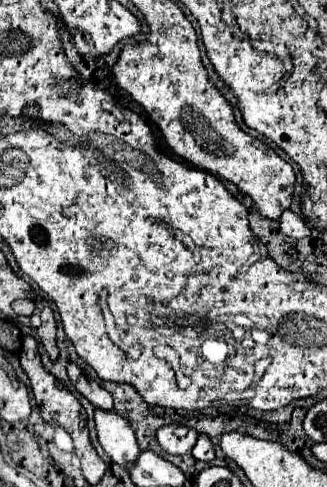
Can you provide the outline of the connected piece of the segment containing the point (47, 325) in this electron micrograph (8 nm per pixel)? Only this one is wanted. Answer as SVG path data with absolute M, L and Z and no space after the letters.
M45 304L43 310L39 312L39 316L41 316L41 326L35 332L37 332L39 340L43 342L47 354L51 356L51 360L55 360L59 350L57 350L57 342L55 342L55 316L53 316L51 306Z

